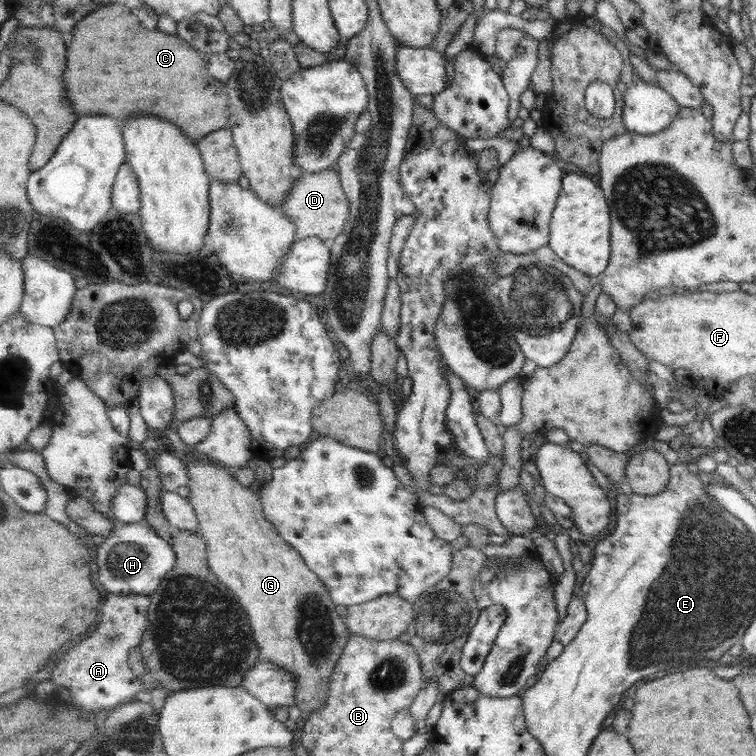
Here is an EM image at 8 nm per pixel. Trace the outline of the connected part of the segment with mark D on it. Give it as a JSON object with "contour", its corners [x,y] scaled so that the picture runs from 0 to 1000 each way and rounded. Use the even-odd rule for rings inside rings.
{"contour":[[[433,224],[418,229],[401,229],[389,243],[384,258],[369,275],[394,302],[392,317],[406,313],[422,313],[431,321],[454,311],[463,291],[463,265],[452,247],[450,230]]]}

